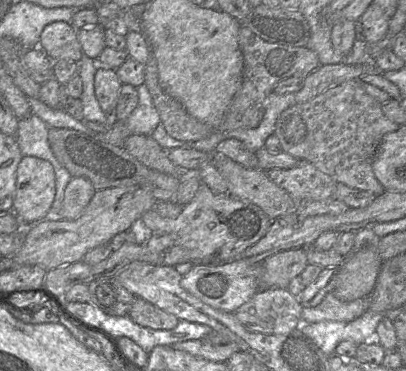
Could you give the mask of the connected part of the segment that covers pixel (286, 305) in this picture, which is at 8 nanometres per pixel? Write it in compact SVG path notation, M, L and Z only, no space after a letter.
M287 289L259 290L234 315L249 331L282 335L301 326L302 305Z

